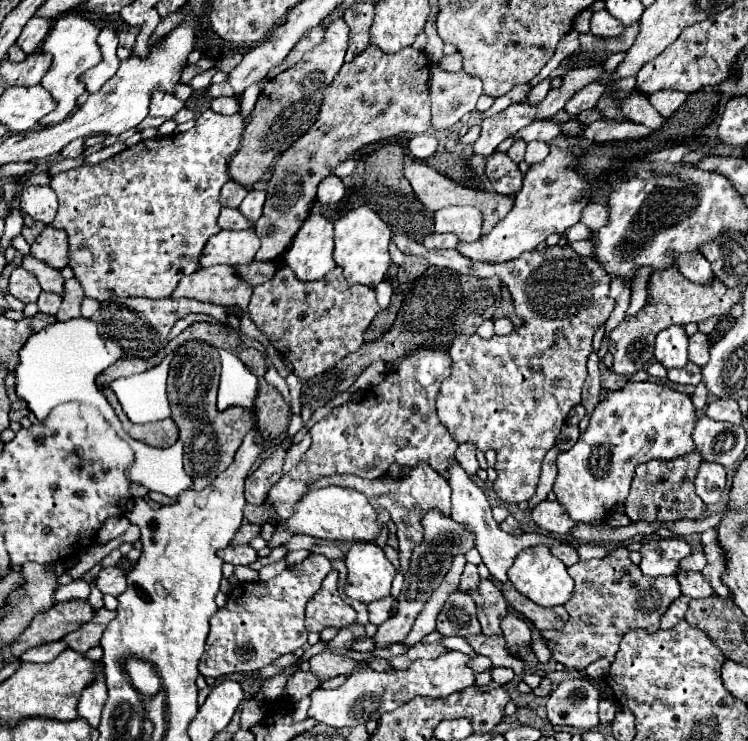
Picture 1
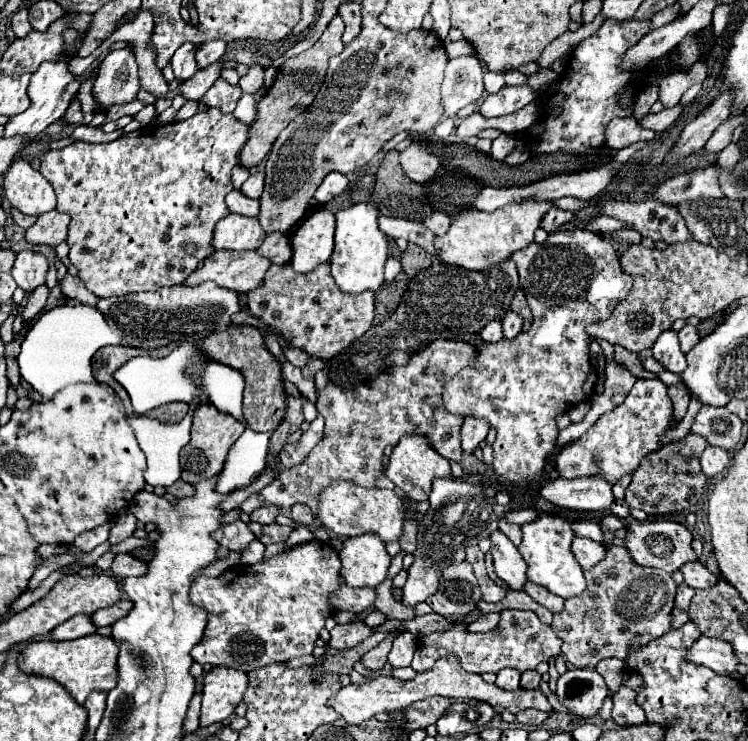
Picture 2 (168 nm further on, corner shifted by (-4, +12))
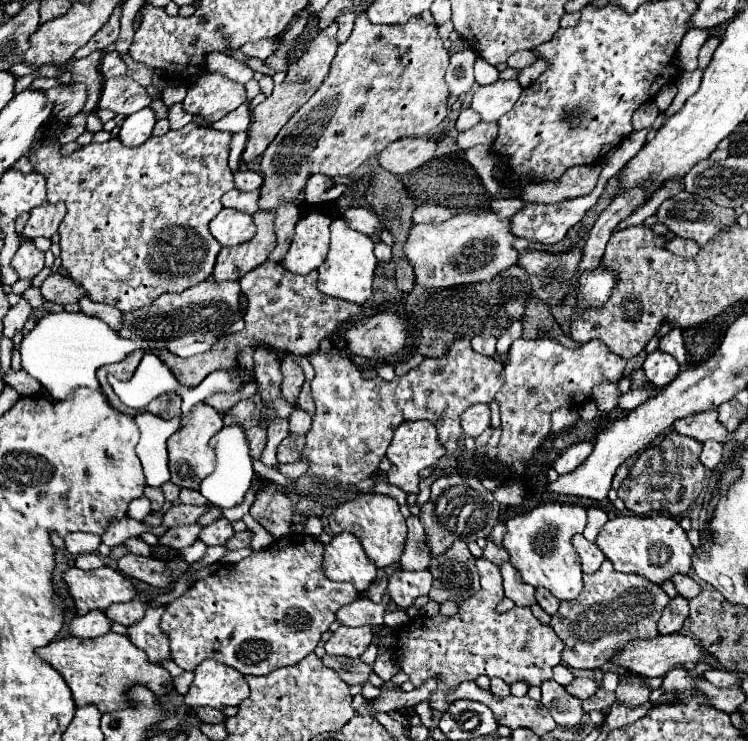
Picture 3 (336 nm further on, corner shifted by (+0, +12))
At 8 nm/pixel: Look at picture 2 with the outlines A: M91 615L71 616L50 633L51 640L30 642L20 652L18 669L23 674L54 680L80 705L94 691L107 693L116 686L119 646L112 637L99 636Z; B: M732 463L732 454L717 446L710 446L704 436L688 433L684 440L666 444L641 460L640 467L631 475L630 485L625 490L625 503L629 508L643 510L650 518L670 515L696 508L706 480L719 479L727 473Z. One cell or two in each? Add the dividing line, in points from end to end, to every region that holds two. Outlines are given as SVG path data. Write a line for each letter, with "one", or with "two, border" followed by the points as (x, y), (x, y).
A: two, border (95, 633), (92, 632), (71, 640), (51, 640)
B: two, border (709, 445), (699, 456), (701, 472), (706, 477)

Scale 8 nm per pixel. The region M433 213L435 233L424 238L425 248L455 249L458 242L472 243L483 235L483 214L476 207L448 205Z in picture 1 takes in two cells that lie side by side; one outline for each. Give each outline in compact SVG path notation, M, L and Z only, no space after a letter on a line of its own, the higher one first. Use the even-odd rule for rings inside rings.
M448 205L433 213L435 233L452 233L464 243L475 242L483 235L483 214L476 207Z
M432 233L424 238L423 245L428 249L455 249L458 242L452 233Z

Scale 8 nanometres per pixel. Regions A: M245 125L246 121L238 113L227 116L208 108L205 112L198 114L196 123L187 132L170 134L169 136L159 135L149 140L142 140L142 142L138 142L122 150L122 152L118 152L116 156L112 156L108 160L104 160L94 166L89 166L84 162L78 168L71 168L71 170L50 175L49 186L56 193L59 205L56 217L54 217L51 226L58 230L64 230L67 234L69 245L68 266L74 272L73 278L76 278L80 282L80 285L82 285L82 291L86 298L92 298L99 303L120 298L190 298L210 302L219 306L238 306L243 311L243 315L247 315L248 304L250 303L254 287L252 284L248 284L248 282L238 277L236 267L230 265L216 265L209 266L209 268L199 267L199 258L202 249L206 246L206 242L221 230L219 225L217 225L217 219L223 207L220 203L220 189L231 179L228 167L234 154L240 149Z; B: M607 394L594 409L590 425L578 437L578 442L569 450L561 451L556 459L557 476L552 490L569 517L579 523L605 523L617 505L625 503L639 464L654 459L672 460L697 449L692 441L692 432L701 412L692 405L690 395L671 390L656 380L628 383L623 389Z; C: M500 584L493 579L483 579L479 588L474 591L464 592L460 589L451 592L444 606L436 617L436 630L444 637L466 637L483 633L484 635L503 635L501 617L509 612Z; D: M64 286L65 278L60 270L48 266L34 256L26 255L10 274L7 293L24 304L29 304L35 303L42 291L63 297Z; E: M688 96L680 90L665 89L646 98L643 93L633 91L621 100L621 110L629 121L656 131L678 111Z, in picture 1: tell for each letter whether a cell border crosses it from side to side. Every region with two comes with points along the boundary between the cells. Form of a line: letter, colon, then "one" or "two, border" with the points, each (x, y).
A: two, border (199, 268), (185, 275), (177, 283), (171, 296)
B: one
C: two, border (467, 593), (476, 604), (476, 616), (482, 632)
D: two, border (19, 264), (35, 275), (42, 290)
E: two, border (649, 98), (649, 103), (665, 119)

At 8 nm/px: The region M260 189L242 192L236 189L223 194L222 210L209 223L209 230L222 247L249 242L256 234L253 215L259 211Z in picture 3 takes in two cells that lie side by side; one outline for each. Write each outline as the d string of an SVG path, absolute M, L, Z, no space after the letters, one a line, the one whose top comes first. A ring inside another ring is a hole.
M235 187L226 192L226 194L223 194L221 202L223 207L233 208L240 212L254 215L255 212L259 211L259 198L260 189L250 192L242 192Z
M222 207L217 216L210 221L209 230L222 247L230 247L249 242L257 229L253 215Z

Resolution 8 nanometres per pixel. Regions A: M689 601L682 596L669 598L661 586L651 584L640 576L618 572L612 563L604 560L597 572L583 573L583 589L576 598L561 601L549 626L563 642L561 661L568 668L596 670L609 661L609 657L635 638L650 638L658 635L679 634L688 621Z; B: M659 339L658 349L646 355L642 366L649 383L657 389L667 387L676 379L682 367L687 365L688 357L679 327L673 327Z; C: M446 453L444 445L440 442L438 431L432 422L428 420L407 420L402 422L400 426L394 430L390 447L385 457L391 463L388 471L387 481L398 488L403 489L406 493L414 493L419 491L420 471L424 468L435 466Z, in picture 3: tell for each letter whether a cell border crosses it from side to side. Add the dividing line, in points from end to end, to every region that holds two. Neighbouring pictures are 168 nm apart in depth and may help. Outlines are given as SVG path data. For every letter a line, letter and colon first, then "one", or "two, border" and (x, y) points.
A: two, border (670, 598), (661, 611), (656, 624), (659, 634)
B: two, border (658, 349), (671, 355), (682, 366)
C: one

